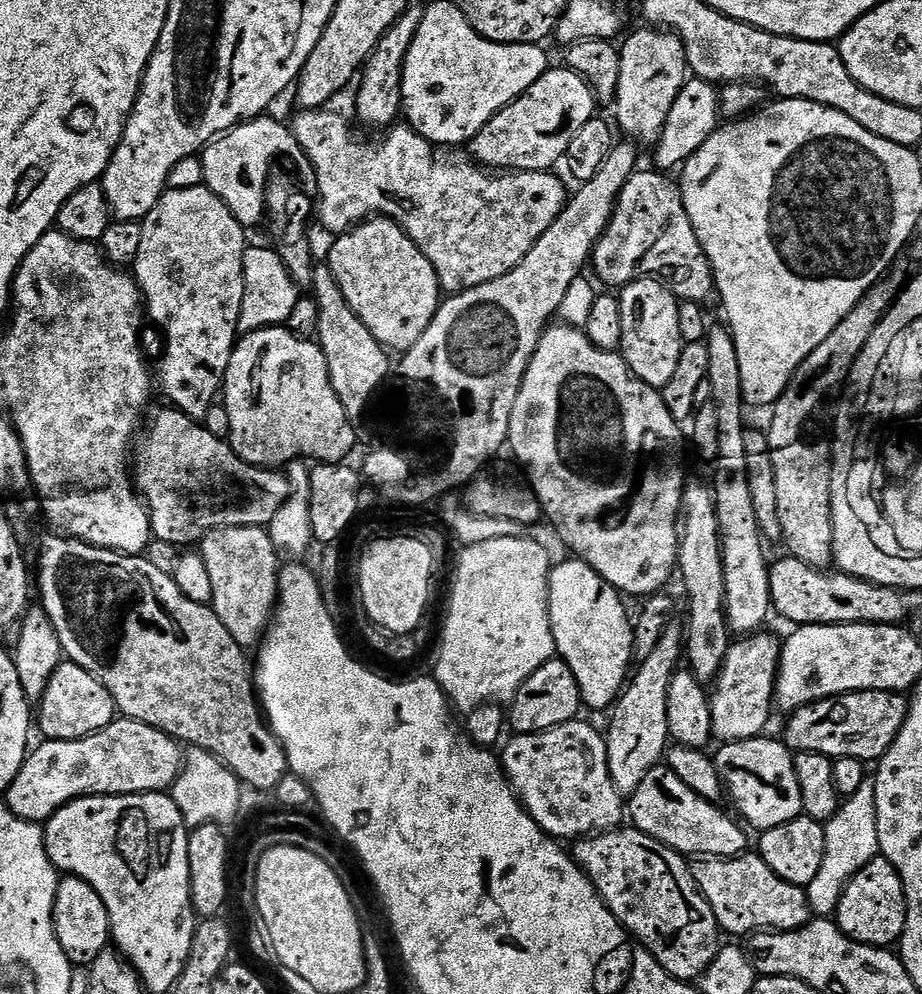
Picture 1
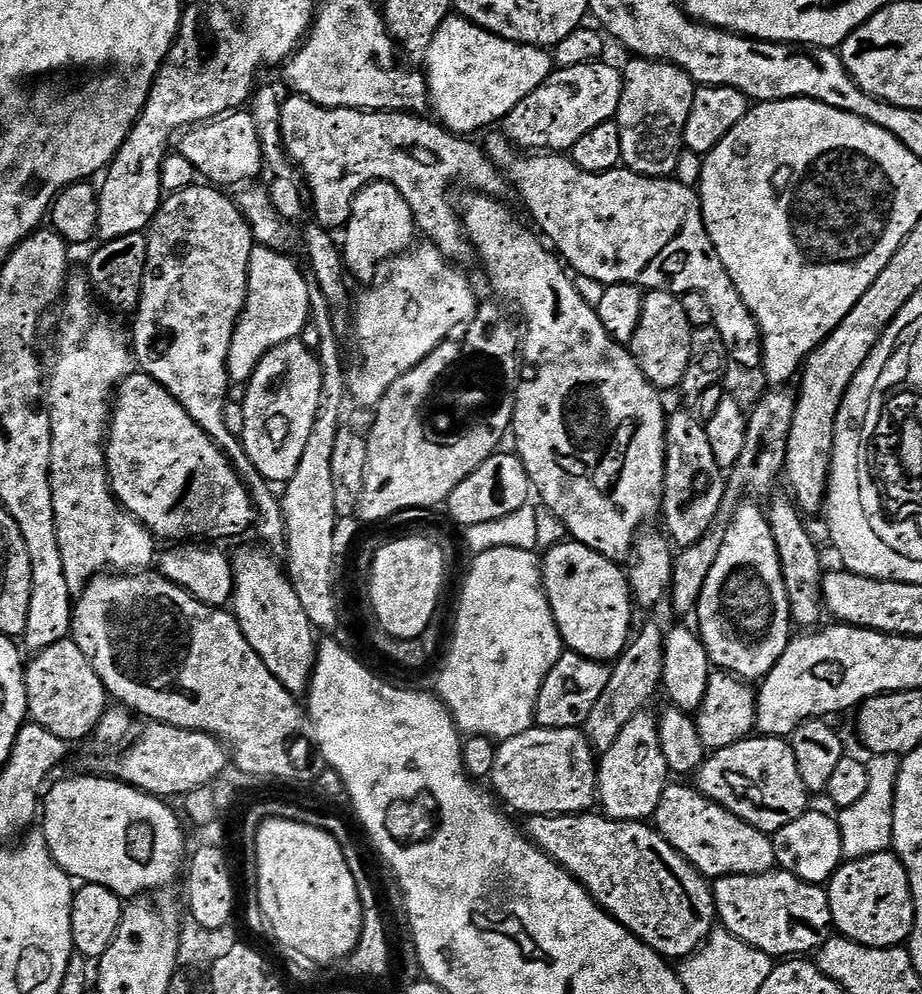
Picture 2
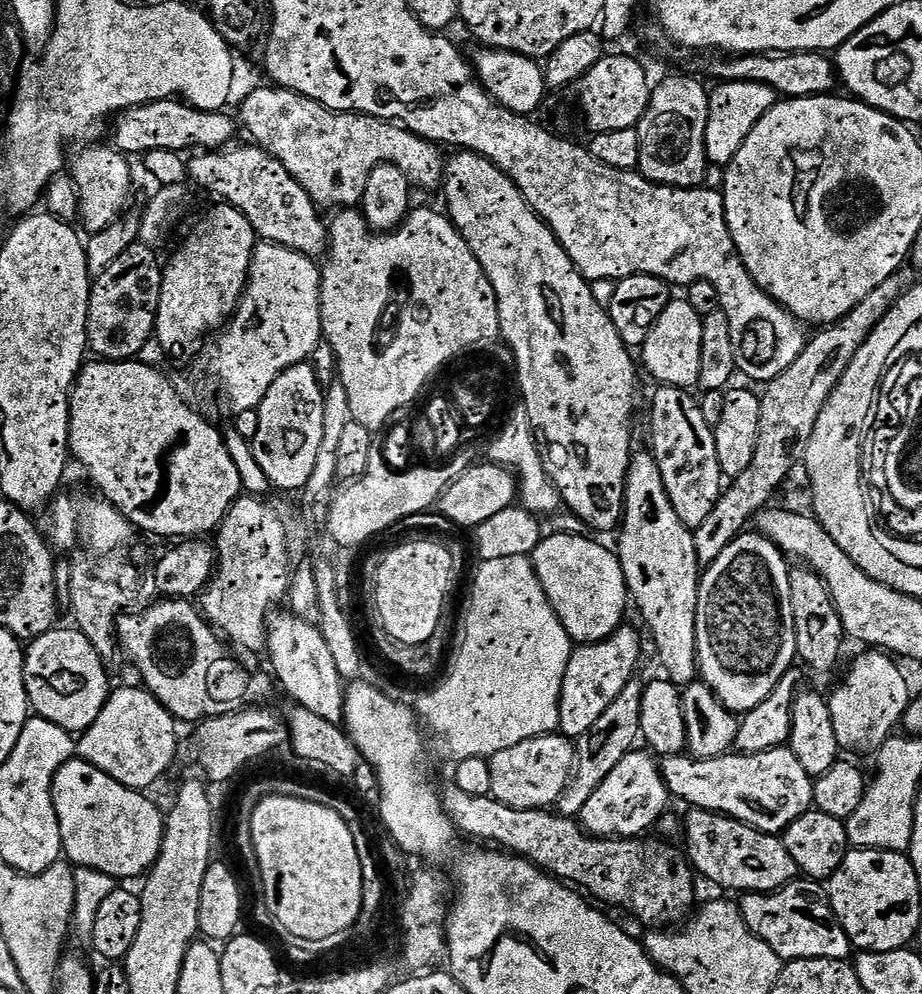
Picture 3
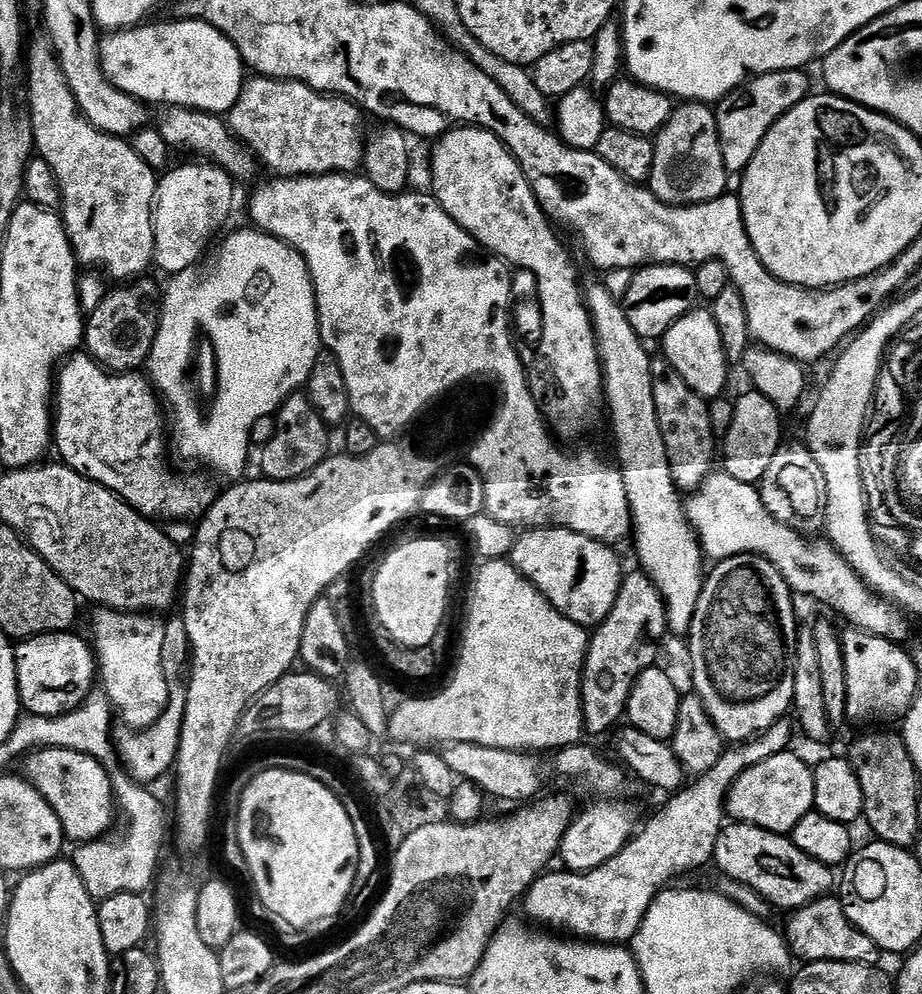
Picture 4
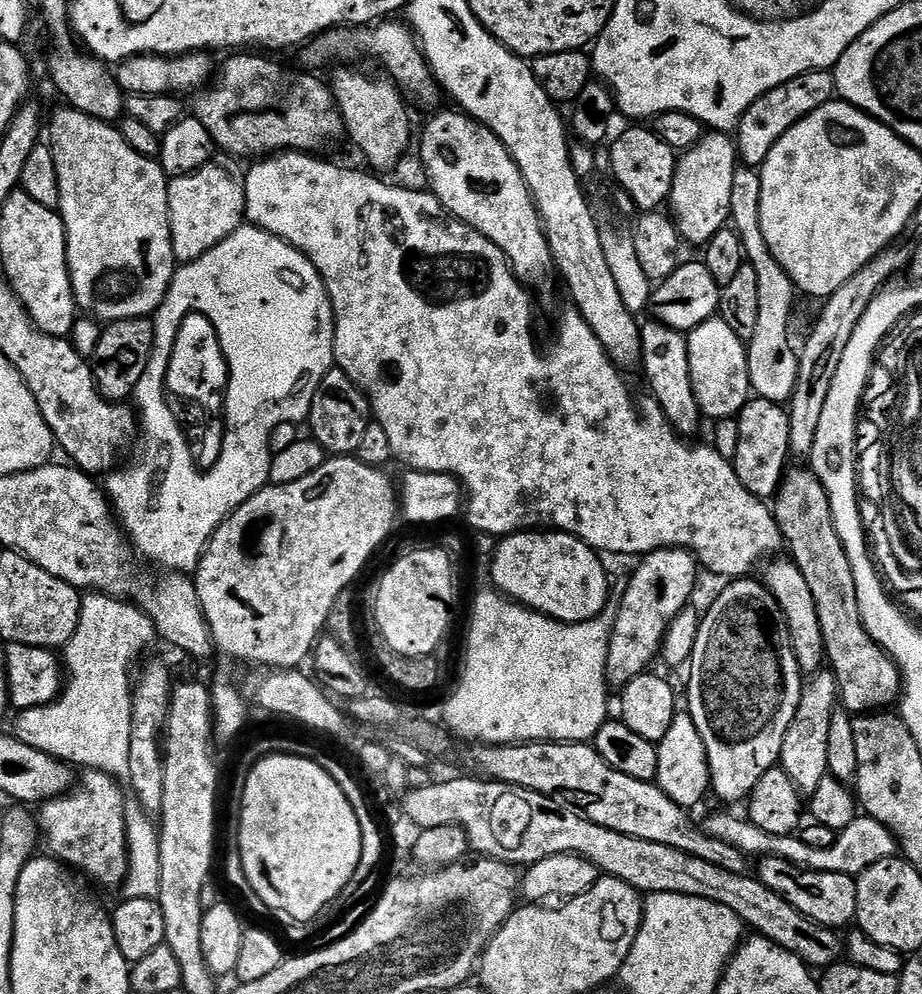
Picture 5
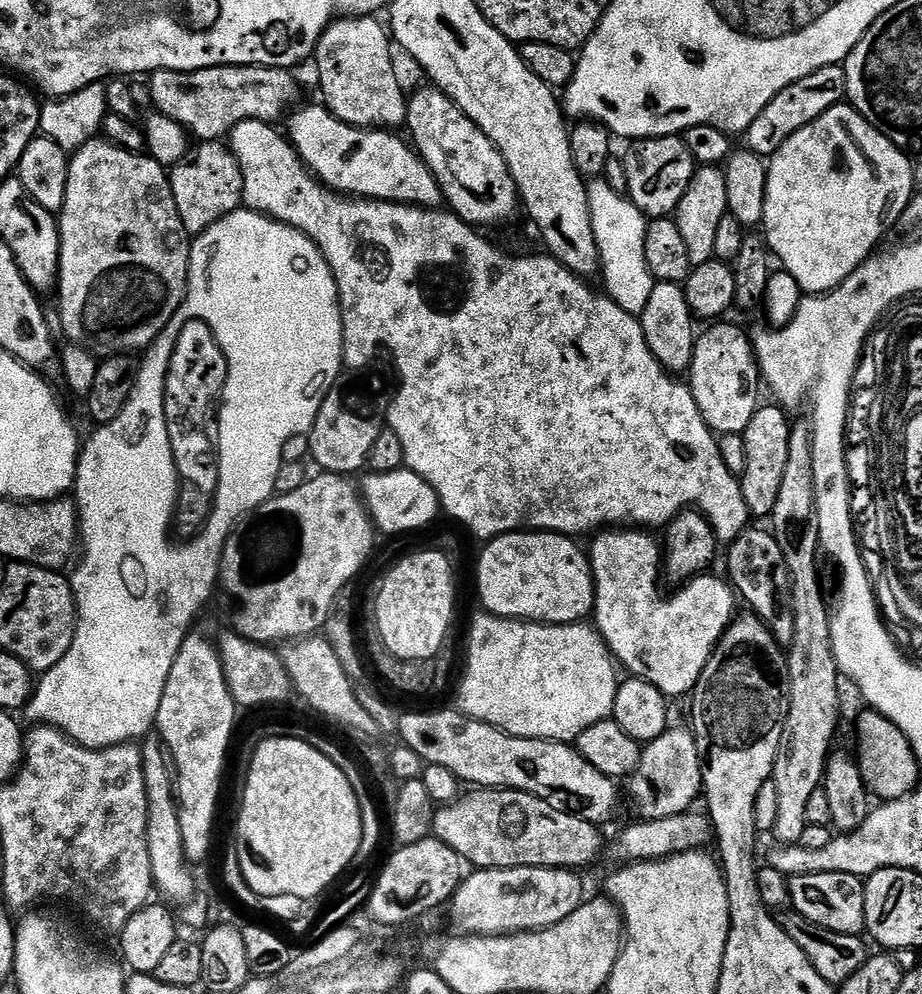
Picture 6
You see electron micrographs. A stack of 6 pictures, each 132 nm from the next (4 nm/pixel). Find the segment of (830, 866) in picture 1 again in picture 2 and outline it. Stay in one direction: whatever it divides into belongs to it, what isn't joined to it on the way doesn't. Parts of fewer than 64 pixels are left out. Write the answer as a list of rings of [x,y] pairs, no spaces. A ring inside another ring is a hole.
[[[873,755],[871,759],[867,761],[869,782],[865,794],[838,816],[840,845],[844,847],[844,855],[848,860],[860,860],[892,848],[892,799],[896,789],[898,760],[895,756],[878,755]]]

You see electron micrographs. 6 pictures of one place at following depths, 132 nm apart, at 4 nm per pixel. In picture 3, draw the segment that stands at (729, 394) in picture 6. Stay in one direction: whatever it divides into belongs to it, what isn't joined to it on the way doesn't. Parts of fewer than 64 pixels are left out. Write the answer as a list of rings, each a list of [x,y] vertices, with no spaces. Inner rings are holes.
[[[672,298],[666,304],[642,345],[644,364],[657,381],[657,385],[669,384],[675,388],[695,389],[700,382],[702,360],[702,317],[695,312],[687,298]]]

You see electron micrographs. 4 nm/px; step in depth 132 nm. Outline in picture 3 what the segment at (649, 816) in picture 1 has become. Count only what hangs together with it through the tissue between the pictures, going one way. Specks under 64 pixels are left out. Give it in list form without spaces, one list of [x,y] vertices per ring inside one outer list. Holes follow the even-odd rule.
[[[691,809],[684,820],[684,836],[688,839],[686,855],[701,877],[713,880],[720,888],[733,888],[736,894],[773,892],[797,879],[794,858],[786,850],[783,839],[770,832],[760,832],[740,820],[721,816],[706,809]]]

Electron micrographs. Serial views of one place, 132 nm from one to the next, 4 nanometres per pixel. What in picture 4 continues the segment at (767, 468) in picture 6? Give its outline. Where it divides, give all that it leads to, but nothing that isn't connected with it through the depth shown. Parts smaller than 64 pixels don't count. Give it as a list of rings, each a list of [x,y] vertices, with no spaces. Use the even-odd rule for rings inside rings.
[[[747,390],[736,400],[732,408],[732,421],[728,424],[728,433],[722,436],[722,468],[730,474],[730,478],[738,478],[738,482],[759,485],[766,474],[774,454],[778,454],[782,437],[780,437],[780,420],[782,413],[760,392]]]

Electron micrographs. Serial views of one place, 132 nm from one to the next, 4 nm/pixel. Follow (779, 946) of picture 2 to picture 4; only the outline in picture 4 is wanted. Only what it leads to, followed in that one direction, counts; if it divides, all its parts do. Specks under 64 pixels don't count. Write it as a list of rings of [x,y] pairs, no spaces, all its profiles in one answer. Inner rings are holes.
[[[835,895],[822,896],[819,900],[795,909],[789,916],[792,917],[788,920],[788,928],[786,927],[786,939],[793,957],[800,959],[801,956],[804,962],[829,960],[873,966],[881,963],[879,960],[882,959],[882,953],[874,938],[869,938],[867,934],[862,934],[862,930],[853,926]]]

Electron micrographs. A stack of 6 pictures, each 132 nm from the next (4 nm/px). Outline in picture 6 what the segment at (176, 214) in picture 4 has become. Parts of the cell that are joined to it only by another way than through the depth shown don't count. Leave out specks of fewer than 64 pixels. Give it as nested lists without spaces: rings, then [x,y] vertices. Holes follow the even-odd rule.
[[[224,142],[197,143],[184,161],[171,169],[170,179],[178,214],[189,234],[199,234],[214,226],[223,216],[237,211],[244,199],[240,164],[231,147]]]

